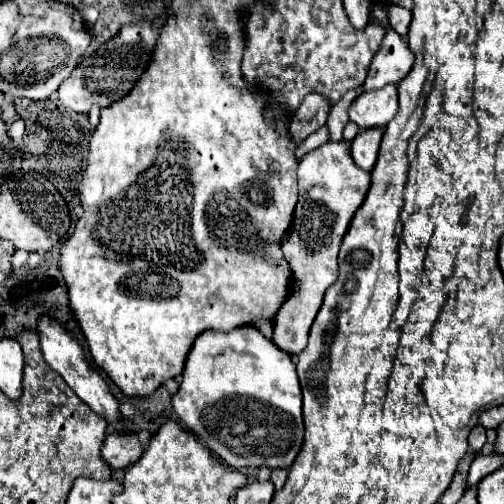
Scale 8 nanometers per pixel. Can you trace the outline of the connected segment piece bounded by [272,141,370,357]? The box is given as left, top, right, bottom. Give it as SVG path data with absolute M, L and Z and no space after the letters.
M328 141L328 143L312 149L310 153L306 153L298 163L298 203L294 209L290 229L282 237L282 253L284 253L284 259L290 261L288 265L294 273L290 279L290 289L288 289L286 301L280 305L278 313L272 319L272 327L274 327L272 341L278 345L280 351L284 351L292 357L300 355L306 349L308 331L310 331L314 317L318 315L318 309L324 299L324 291L338 279L338 263L336 263L338 247L342 243L342 237L348 231L352 215L356 213L358 205L366 197L368 187L370 187L370 173L366 173L366 171L358 169L358 165L354 165L354 159L350 157L348 141L340 141L340 143Z

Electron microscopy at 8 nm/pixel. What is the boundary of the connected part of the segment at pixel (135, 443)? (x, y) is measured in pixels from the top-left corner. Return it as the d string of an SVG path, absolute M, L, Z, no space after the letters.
M110 433L106 435L102 445L102 459L112 471L116 471L116 469L124 469L132 465L142 455L142 451L144 447L136 435Z

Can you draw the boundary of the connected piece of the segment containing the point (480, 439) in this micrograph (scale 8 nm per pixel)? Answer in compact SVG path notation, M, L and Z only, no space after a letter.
M476 425L476 427L472 429L472 433L470 433L470 437L468 437L468 443L470 443L470 447L476 449L476 451L480 451L480 449L484 447L484 443L486 443L486 431L484 431L482 425Z

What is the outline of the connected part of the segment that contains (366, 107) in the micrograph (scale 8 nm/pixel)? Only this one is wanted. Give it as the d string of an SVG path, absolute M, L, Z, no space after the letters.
M386 85L372 93L362 93L348 109L350 121L360 129L386 127L398 111L398 93L394 85Z

